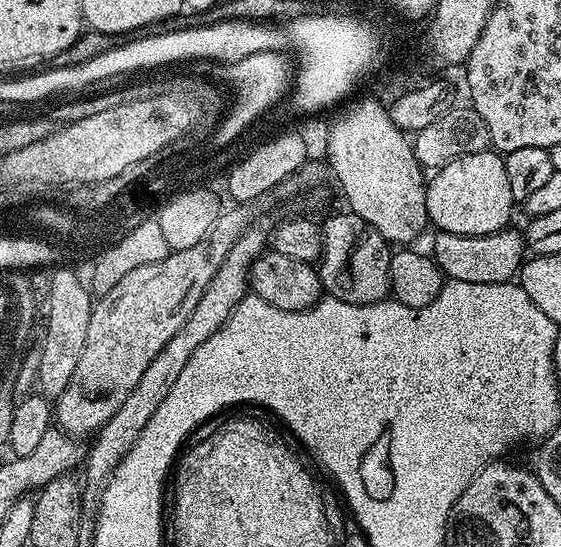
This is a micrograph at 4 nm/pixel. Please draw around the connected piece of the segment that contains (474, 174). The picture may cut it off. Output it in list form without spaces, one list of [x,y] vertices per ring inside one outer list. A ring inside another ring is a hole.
[[[493,149],[460,156],[441,166],[426,187],[426,217],[444,232],[480,236],[505,230],[511,225],[510,213],[514,209],[516,203],[508,184],[506,159]]]

